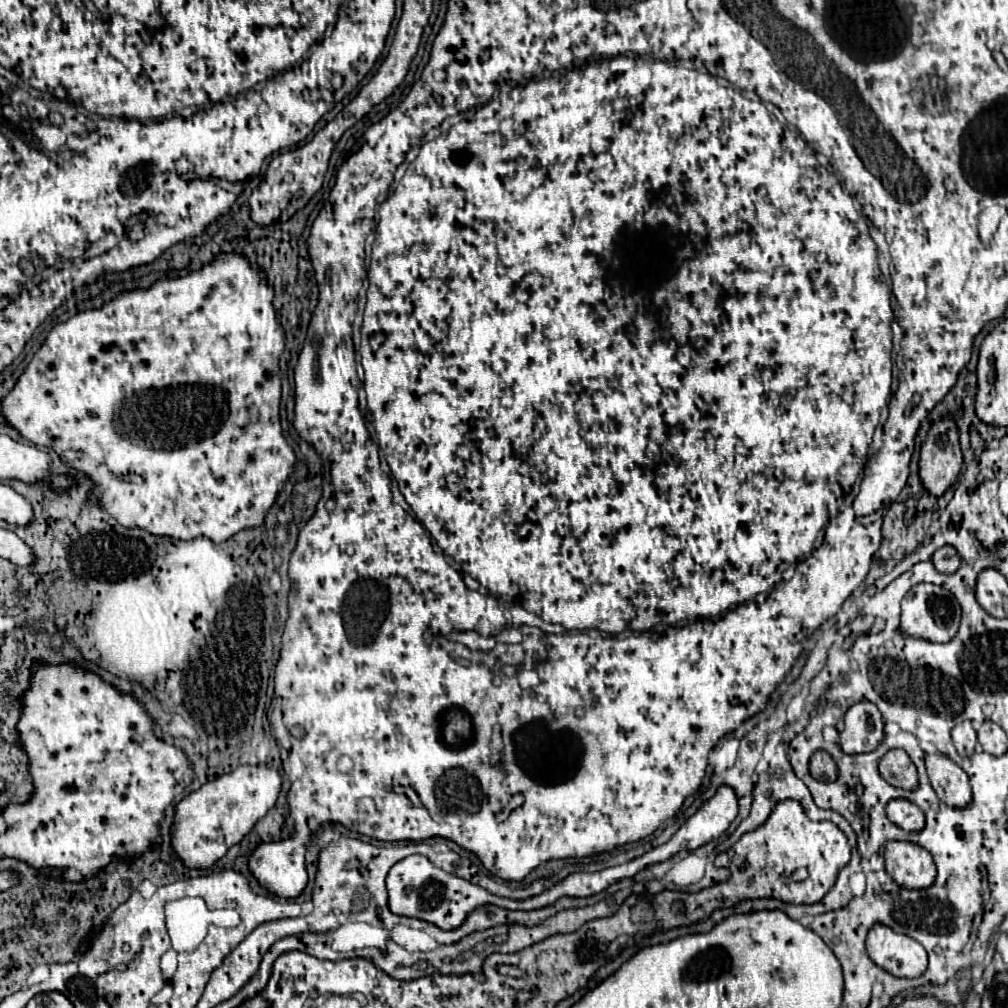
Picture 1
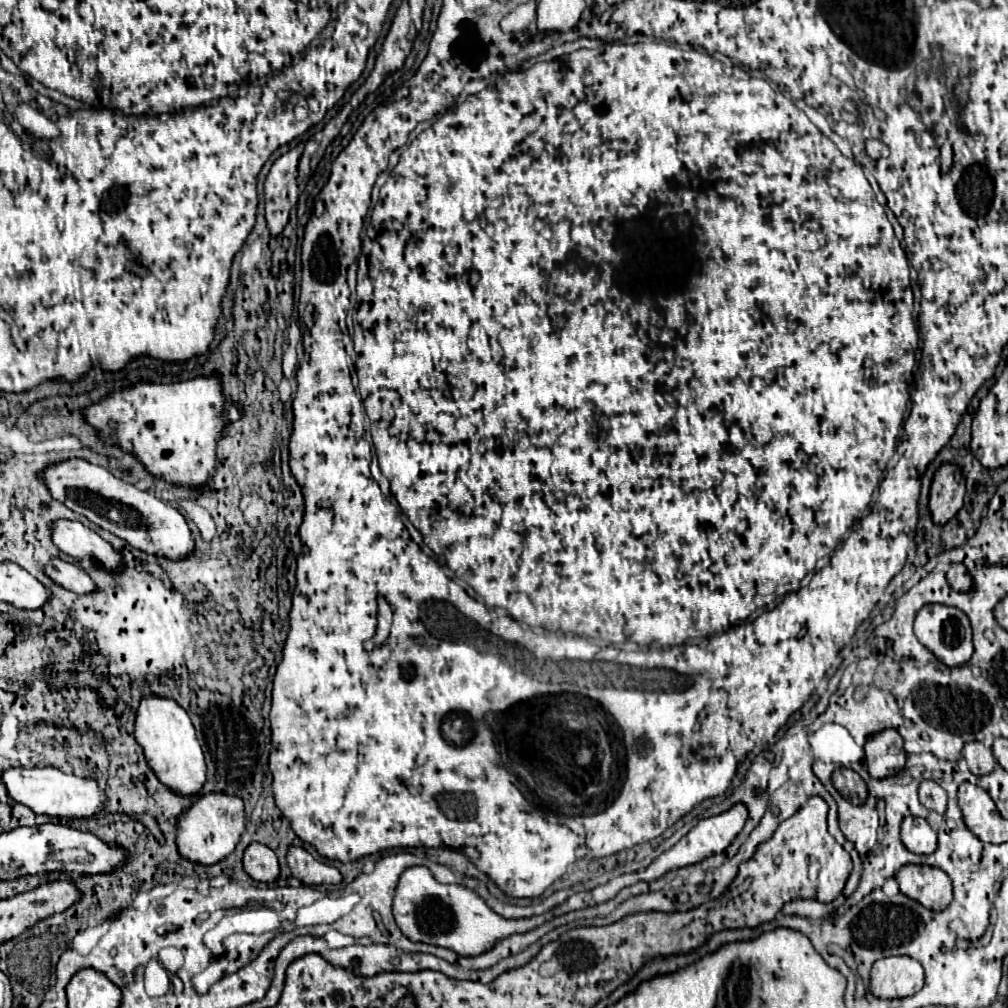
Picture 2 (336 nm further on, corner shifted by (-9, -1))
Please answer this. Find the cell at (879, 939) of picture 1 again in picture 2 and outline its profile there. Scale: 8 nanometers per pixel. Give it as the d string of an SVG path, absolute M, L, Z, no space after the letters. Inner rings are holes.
M908 956L882 958L872 966L870 992L876 998L906 998L924 986L922 966Z

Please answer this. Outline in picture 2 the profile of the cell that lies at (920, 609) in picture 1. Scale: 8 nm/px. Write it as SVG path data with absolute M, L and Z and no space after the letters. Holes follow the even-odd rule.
M926 604L914 620L914 634L920 640L922 646L926 646L940 662L944 662L948 668L960 668L972 658L972 628L968 622L968 616L952 606L944 604Z

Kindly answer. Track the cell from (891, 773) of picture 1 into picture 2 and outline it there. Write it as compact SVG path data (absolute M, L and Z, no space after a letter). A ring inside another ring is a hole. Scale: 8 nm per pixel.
M924 780L920 784L920 802L928 810L934 810L938 814L944 814L944 810L946 810L946 792L934 780Z

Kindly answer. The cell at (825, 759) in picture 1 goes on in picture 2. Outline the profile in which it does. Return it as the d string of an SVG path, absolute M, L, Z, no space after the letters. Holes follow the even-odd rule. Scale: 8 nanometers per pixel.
M850 768L834 770L832 782L834 782L834 788L842 794L842 798L846 798L850 804L860 806L866 802L866 798L868 798L866 782L854 770L850 770Z

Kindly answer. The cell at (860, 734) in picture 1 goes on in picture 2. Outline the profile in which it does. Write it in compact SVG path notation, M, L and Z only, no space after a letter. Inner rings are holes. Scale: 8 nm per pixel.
M882 730L866 744L866 766L872 778L888 778L898 774L906 764L904 740L896 730Z

